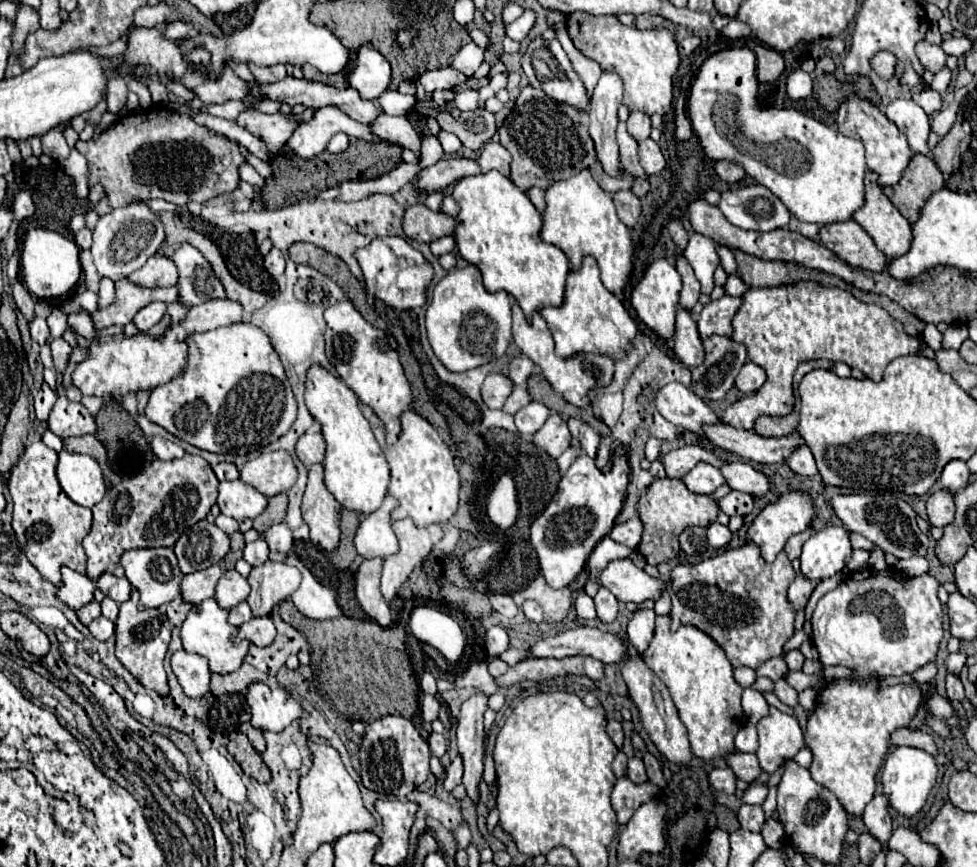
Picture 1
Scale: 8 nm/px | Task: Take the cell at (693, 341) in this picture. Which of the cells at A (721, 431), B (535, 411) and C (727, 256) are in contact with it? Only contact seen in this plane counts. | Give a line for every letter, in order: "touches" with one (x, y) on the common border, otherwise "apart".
A: apart
B: apart
C: apart

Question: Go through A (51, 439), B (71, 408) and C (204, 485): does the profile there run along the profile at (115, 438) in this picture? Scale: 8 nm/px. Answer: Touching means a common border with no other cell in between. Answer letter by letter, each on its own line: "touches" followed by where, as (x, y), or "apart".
A: apart
B: touches (95, 425)
C: touches (139, 472)

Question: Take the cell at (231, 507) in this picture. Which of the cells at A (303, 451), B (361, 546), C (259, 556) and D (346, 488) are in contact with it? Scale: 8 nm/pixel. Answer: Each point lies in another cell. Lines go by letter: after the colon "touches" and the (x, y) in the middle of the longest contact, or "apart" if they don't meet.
A: apart
B: apart
C: apart
D: apart

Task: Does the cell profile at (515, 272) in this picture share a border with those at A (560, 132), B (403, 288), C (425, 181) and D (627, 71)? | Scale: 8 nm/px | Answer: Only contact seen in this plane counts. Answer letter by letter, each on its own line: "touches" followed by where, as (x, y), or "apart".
A: touches (515, 184)
B: apart
C: touches (466, 175)
D: apart

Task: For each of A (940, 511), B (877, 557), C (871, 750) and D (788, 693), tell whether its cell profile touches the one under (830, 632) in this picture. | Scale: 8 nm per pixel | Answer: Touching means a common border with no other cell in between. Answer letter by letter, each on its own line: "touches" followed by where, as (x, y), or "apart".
A: apart
B: touches (876, 569)
C: touches (860, 679)
D: apart

